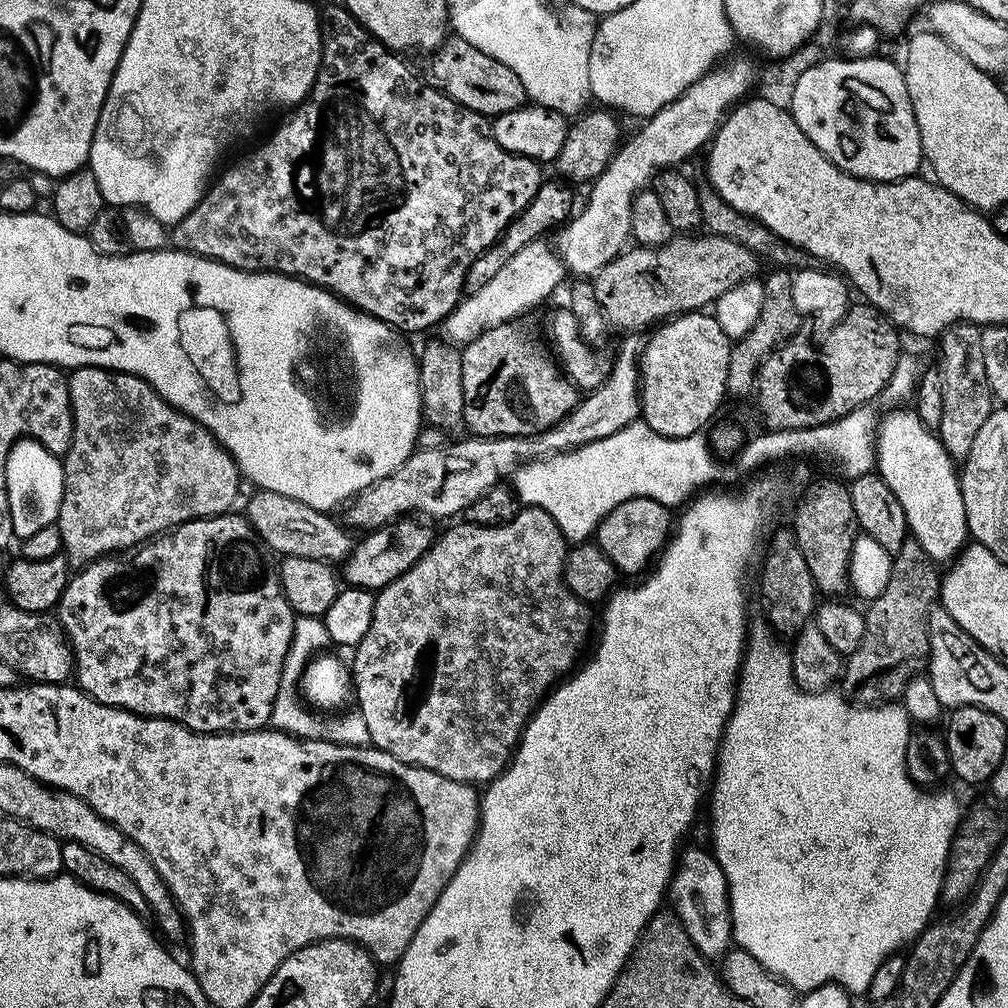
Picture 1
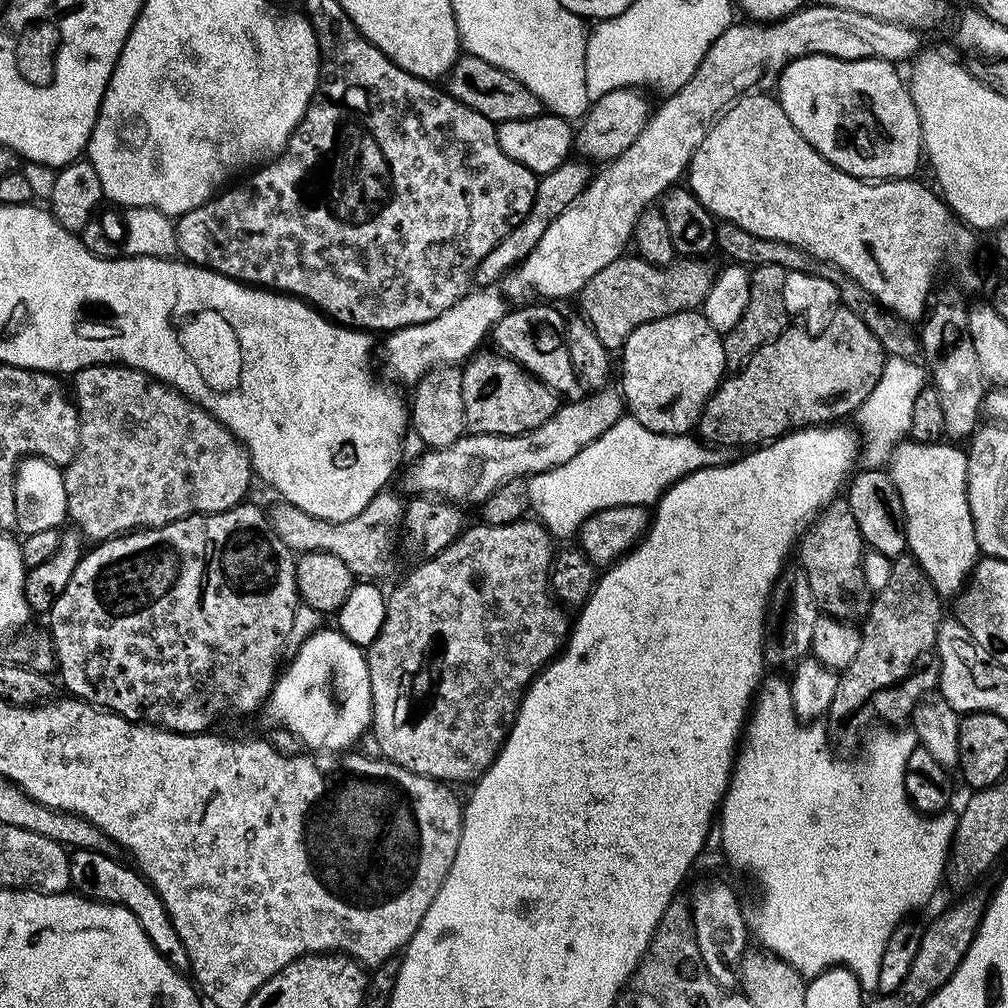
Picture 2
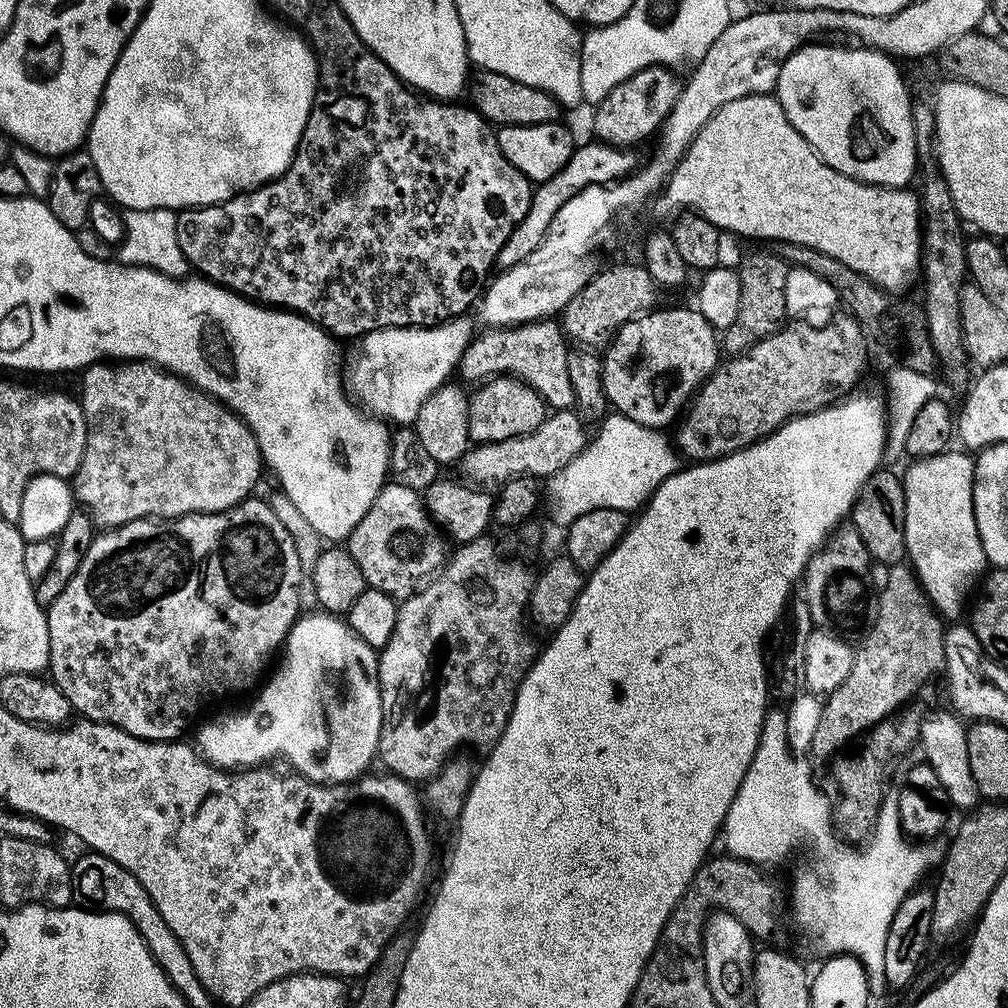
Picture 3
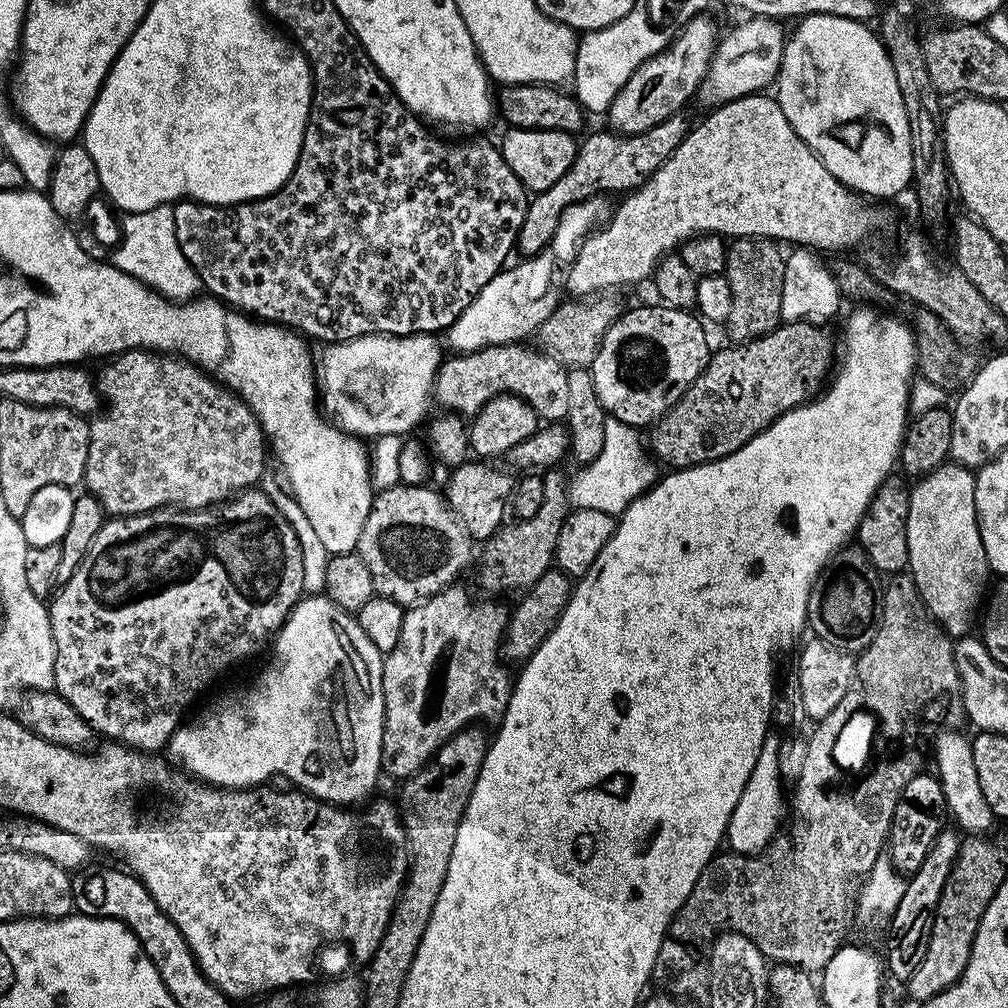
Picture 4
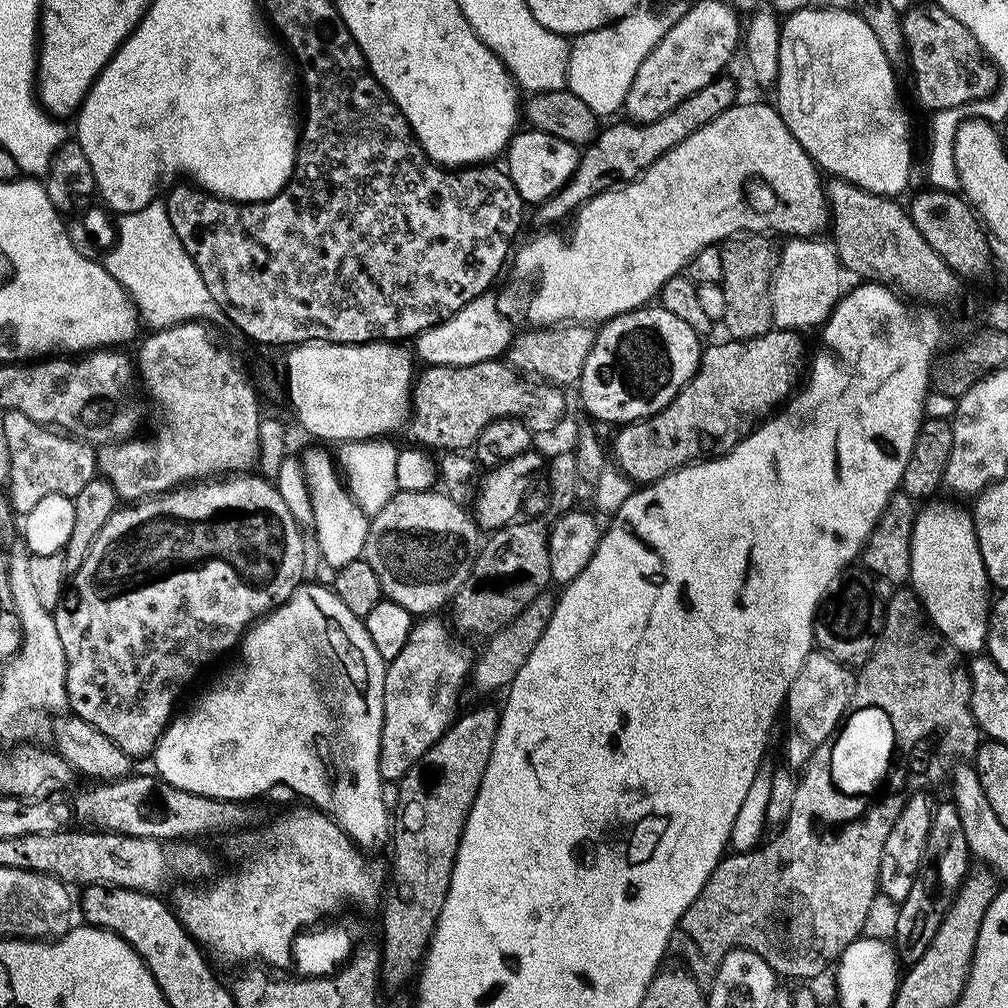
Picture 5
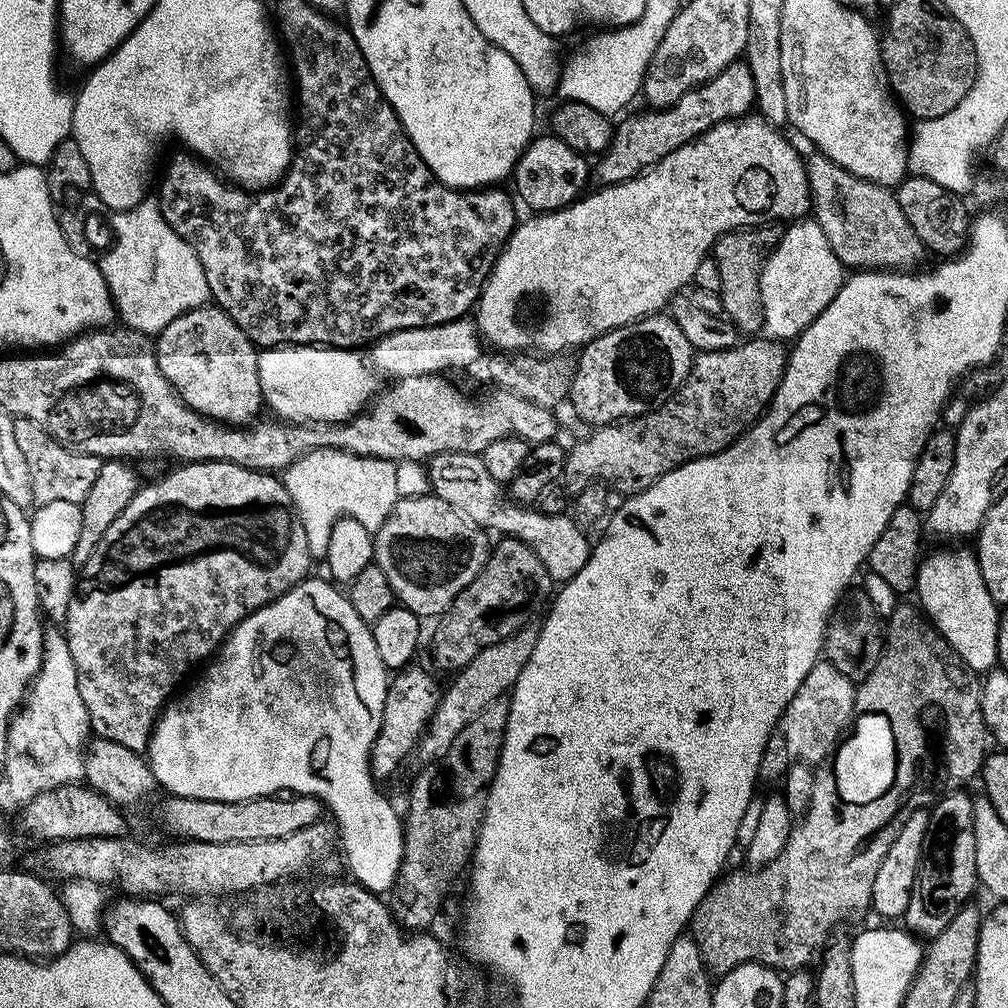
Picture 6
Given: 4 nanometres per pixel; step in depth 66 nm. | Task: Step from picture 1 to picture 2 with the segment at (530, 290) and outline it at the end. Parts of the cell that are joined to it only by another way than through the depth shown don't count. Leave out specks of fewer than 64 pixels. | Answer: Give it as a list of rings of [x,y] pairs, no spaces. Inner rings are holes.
[[[493,286],[469,291],[457,304],[450,306],[446,314],[438,314],[438,318],[430,322],[422,322],[409,328],[397,328],[385,339],[388,340],[384,344],[385,370],[394,379],[412,386],[434,367],[456,366],[467,361],[481,347],[479,344],[483,340],[485,343],[492,328],[504,316],[506,305],[500,290]]]

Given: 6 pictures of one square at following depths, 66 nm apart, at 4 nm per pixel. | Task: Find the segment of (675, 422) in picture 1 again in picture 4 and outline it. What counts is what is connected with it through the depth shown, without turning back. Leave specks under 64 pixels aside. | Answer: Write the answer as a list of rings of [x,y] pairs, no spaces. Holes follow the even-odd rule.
[[[655,307],[621,311],[619,318],[610,326],[610,330],[606,330],[604,341],[590,365],[594,393],[597,394],[598,402],[607,415],[611,419],[621,420],[623,424],[631,424],[637,430],[643,429],[643,424],[645,426],[655,424],[675,406],[680,400],[680,395],[700,377],[704,367],[708,365],[710,355],[708,336],[703,328],[705,325],[699,315],[683,308]]]

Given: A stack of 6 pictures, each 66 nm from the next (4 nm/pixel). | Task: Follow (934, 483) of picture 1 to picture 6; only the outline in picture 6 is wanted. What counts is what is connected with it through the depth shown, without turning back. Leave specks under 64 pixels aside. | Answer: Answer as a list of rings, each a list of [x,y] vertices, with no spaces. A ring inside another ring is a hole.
[[[960,548],[957,552],[932,552],[920,561],[914,589],[915,599],[942,638],[954,646],[958,658],[977,674],[987,674],[997,667],[1000,612],[982,578],[975,551]]]

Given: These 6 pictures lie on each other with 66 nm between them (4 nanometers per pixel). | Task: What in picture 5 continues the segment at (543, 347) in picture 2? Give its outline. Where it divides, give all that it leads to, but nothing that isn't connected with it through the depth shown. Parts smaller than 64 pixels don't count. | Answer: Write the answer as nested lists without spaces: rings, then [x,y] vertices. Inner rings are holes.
[[[503,359],[487,360],[470,366],[446,366],[433,364],[423,369],[425,372],[415,377],[412,386],[412,406],[406,433],[413,445],[427,450],[468,450],[475,445],[478,434],[490,422],[511,418],[520,420],[534,434],[552,432],[564,420],[564,396],[559,387],[547,382],[533,383],[531,388],[527,379],[521,378]]]

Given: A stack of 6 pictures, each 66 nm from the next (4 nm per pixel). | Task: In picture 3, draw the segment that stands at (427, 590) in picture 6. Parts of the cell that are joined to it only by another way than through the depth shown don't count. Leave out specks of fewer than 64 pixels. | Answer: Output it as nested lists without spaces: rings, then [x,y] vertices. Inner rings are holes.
[[[388,482],[374,498],[370,510],[366,510],[362,522],[352,528],[346,547],[354,562],[358,562],[367,587],[403,598],[412,595],[444,567],[450,556],[447,543],[445,533],[425,508],[421,493],[408,484]]]

